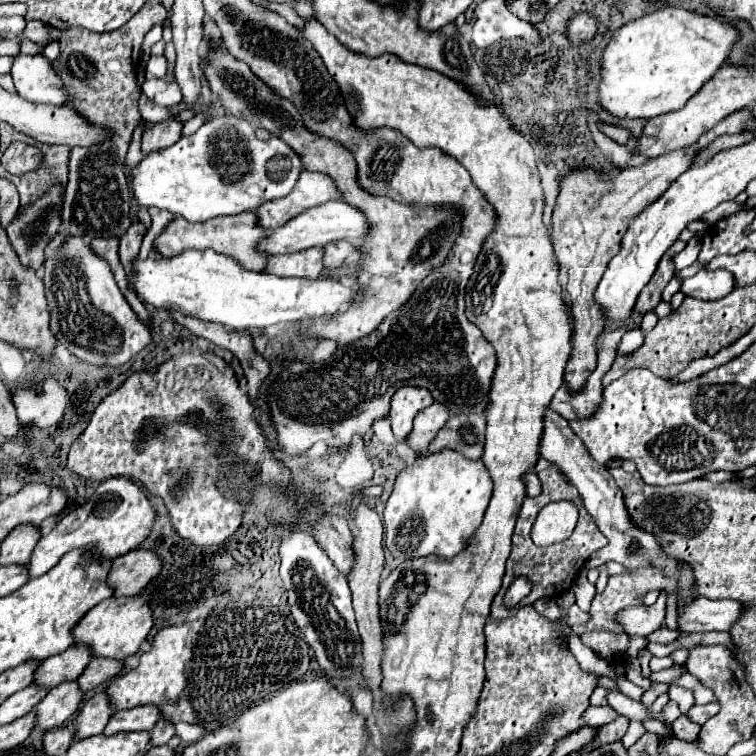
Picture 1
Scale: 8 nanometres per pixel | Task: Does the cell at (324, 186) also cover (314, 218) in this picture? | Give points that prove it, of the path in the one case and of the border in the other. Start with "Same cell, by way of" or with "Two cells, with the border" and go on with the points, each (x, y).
Two cells, with the border (287, 223), (289, 219), (293, 219), (293, 217), (309, 210), (311, 207), (316, 207), (321, 205), (321, 203), (329, 201), (341, 200)

